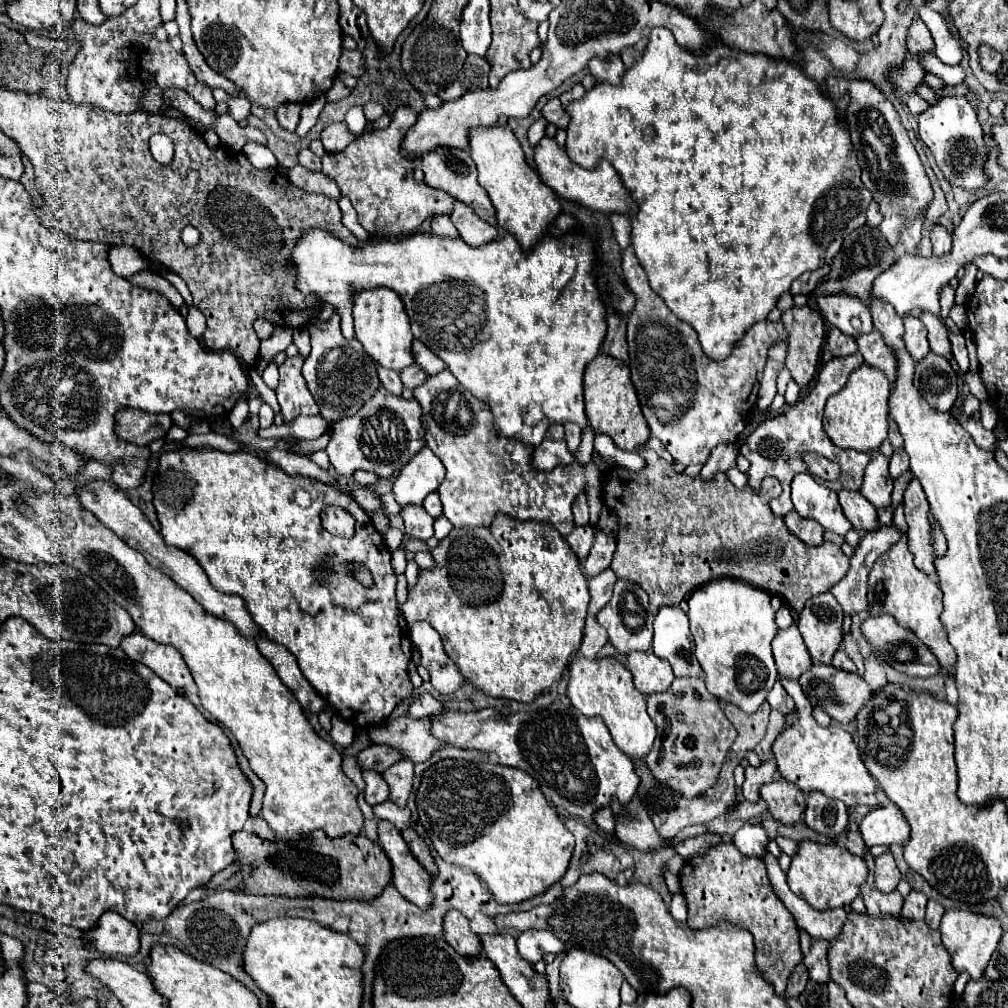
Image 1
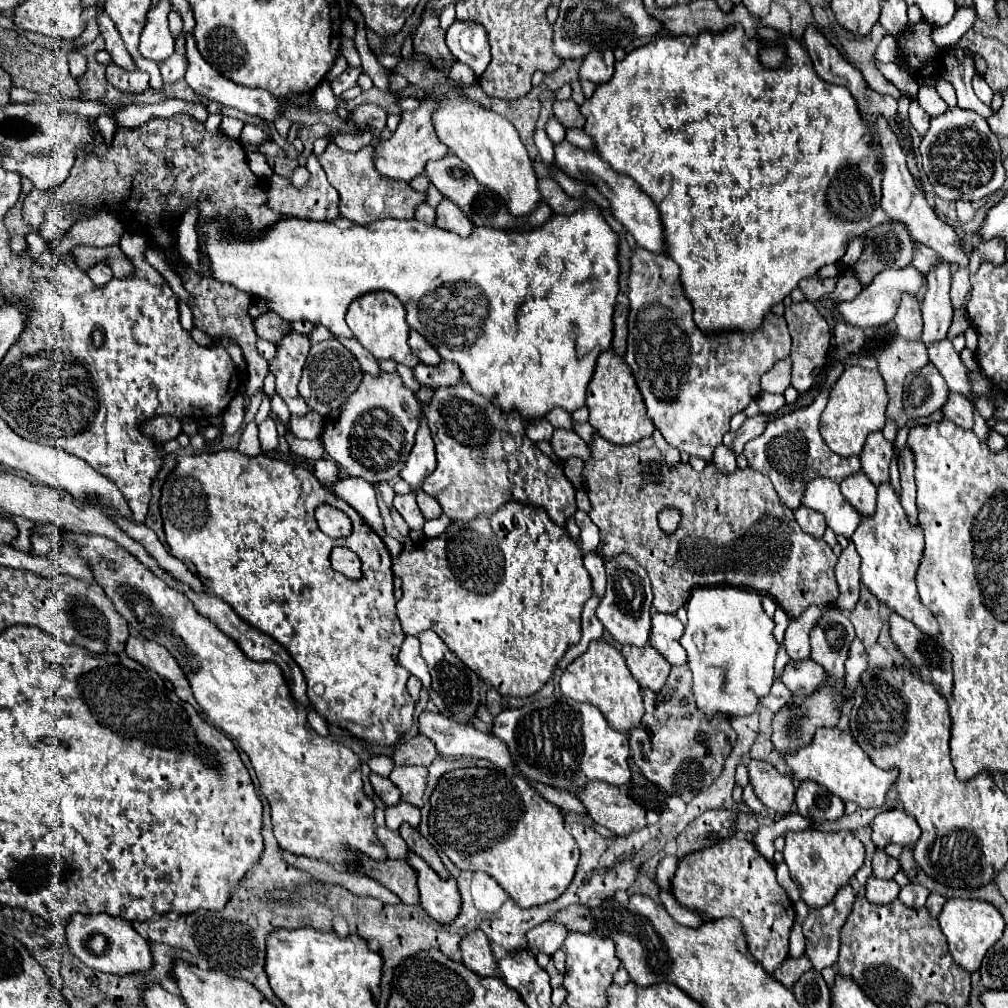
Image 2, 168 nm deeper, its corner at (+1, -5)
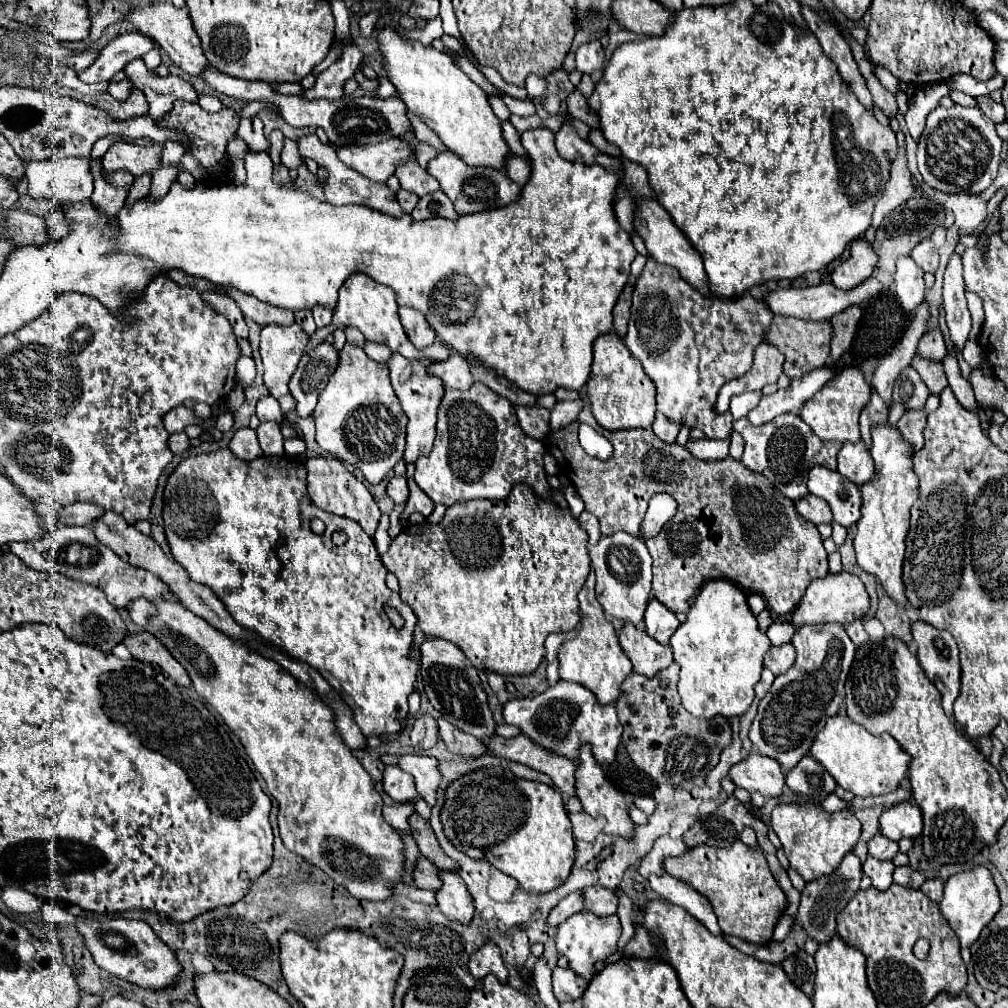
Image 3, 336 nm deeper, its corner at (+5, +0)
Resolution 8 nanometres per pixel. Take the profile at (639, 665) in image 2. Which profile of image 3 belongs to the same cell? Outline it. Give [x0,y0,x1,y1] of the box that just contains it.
[619,622,673,678]

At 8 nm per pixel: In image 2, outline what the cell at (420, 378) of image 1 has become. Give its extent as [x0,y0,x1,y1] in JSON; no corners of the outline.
[413,361,461,387]

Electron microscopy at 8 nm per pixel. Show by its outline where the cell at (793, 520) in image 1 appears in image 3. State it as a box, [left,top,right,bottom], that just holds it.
[795,494,833,524]

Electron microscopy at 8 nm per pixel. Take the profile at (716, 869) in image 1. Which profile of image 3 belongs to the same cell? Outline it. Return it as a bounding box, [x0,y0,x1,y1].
[665,840,787,944]

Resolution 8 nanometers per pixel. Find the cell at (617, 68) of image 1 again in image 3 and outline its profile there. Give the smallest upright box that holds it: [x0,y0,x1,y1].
[575,40,606,74]

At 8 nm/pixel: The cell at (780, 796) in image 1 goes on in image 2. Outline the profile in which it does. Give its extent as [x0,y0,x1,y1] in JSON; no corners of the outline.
[747,759,795,815]

